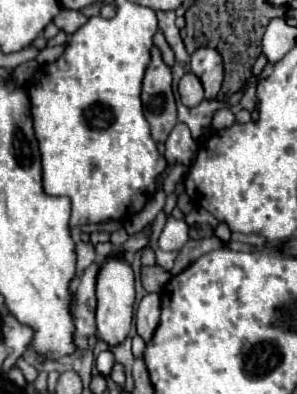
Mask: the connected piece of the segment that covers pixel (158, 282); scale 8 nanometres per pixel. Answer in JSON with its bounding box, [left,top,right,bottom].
[142,267,170,293]

